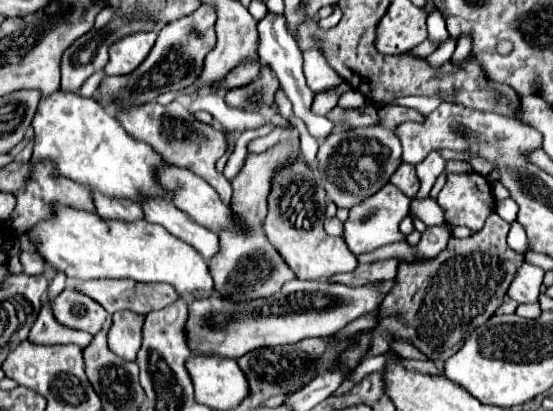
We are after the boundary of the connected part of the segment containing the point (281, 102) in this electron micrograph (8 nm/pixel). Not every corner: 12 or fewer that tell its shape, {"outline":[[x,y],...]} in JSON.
{"outline":[[280,88],[275,101],[282,117],[289,120],[293,114],[292,103]]}

